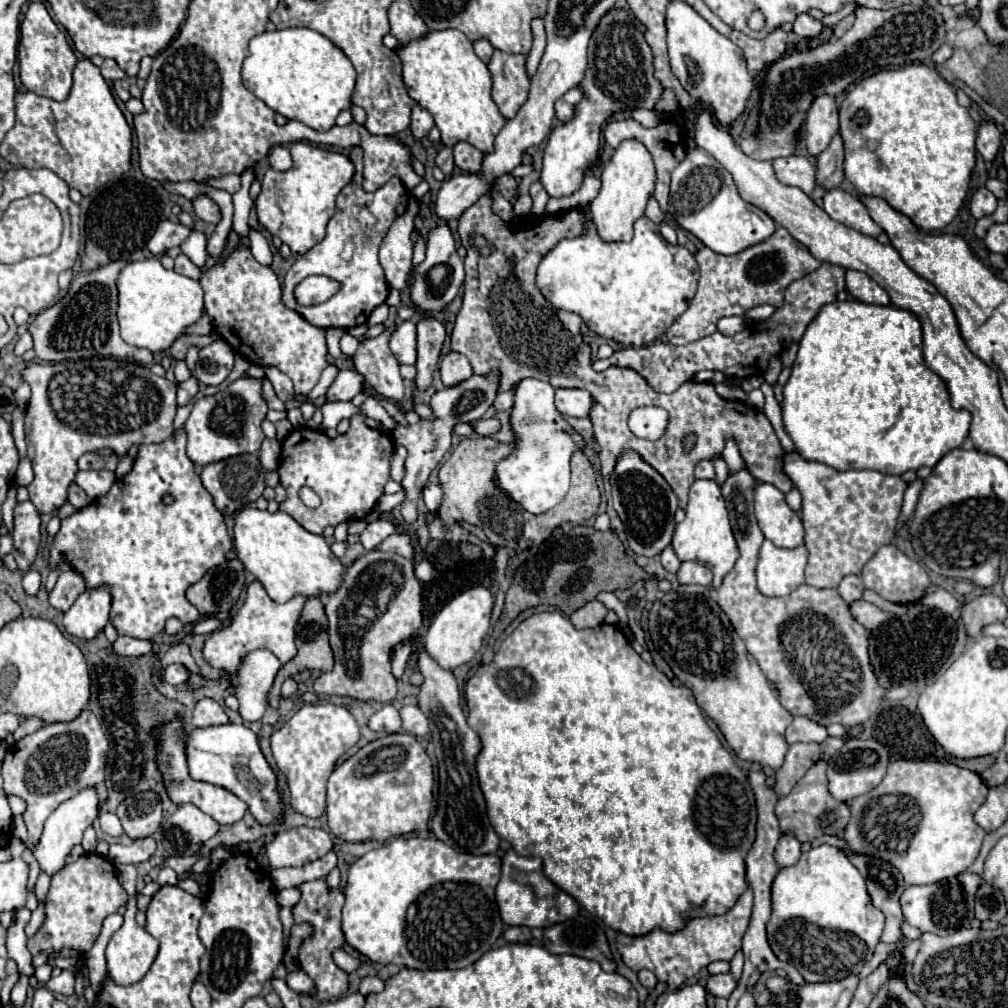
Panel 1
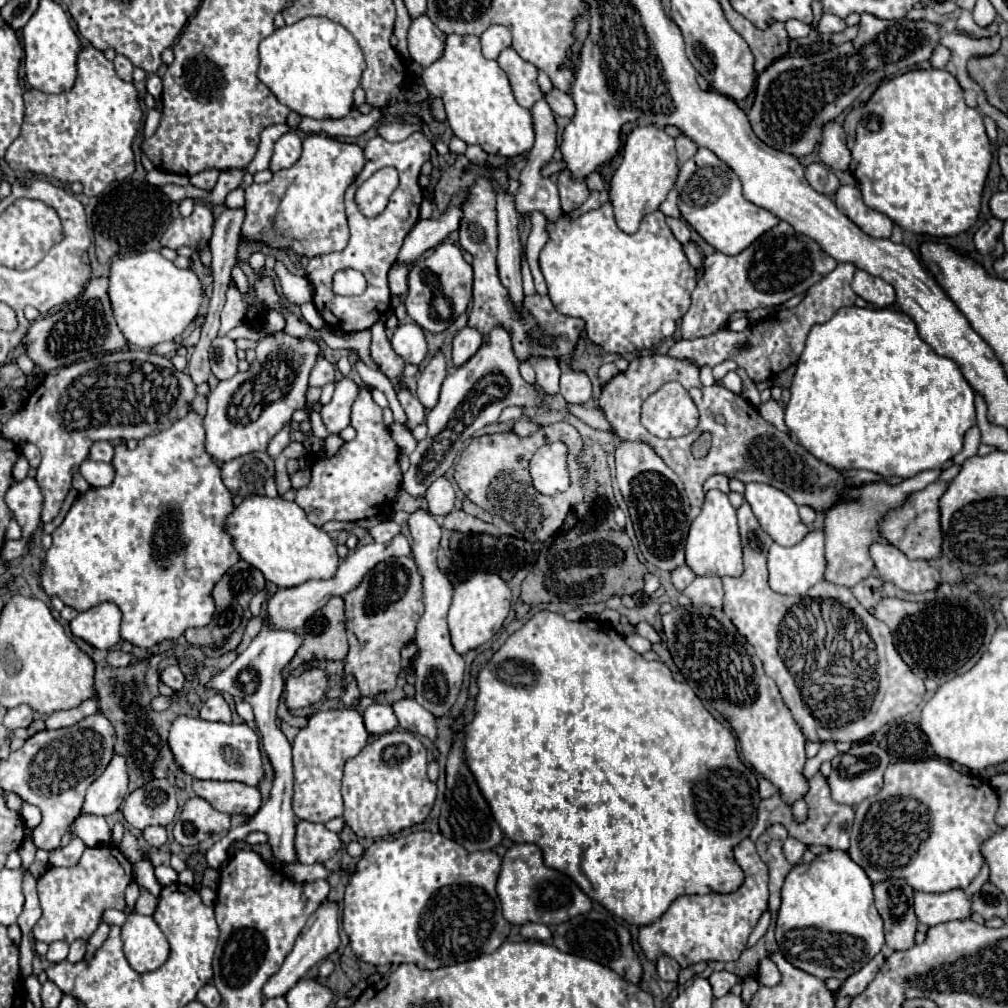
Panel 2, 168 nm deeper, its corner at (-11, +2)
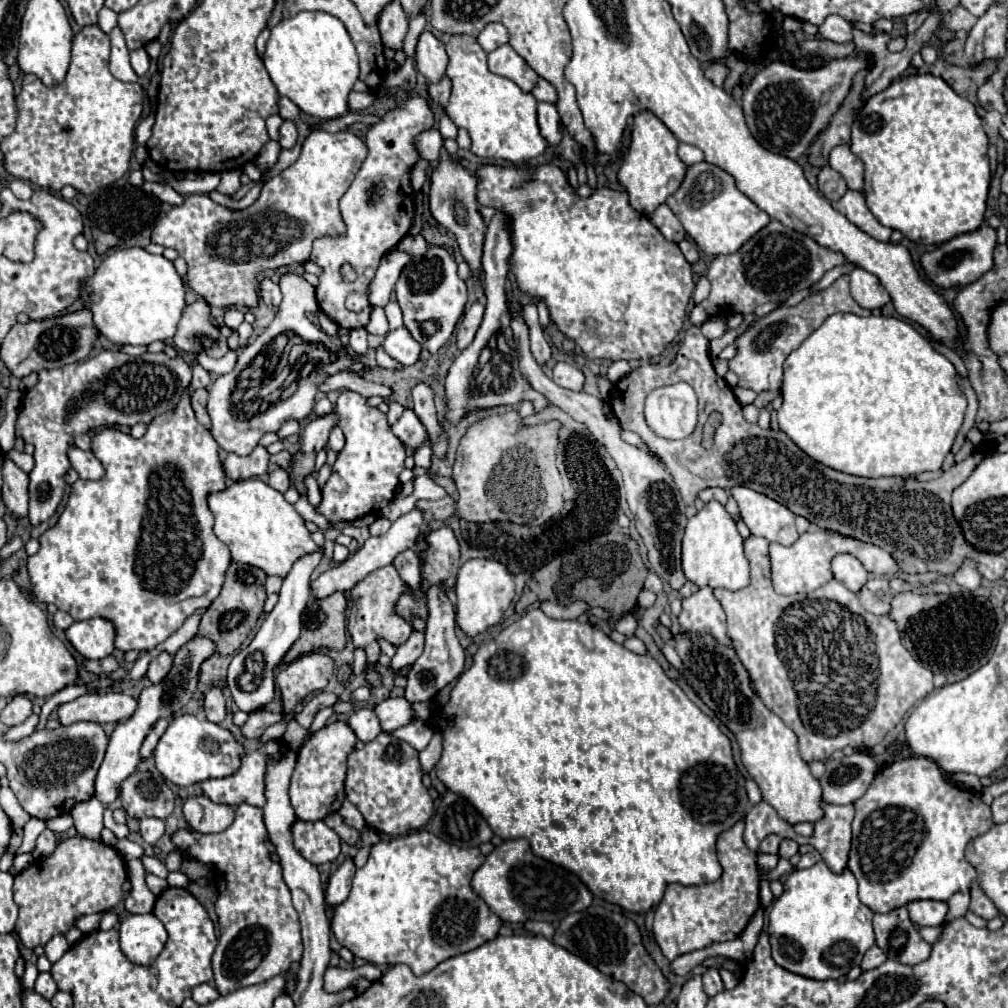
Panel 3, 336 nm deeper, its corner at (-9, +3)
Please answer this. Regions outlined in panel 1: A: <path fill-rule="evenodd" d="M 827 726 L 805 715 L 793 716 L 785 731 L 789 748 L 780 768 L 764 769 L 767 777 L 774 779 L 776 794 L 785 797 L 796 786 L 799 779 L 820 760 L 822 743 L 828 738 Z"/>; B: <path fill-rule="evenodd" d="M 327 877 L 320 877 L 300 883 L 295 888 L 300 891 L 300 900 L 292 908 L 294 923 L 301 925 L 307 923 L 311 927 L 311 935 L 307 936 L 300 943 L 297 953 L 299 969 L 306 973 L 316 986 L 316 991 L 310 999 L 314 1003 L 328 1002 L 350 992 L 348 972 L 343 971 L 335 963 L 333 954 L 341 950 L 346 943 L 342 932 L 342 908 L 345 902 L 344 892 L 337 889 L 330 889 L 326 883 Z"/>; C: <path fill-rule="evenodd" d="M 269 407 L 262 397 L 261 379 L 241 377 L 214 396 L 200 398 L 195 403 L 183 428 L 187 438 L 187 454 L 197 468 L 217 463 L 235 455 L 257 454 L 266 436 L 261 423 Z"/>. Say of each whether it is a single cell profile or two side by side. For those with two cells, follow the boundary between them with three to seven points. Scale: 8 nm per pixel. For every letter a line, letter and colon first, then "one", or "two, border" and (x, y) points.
A: two, border (820, 744), (813, 741), (799, 741), (789, 746)
B: one
C: one

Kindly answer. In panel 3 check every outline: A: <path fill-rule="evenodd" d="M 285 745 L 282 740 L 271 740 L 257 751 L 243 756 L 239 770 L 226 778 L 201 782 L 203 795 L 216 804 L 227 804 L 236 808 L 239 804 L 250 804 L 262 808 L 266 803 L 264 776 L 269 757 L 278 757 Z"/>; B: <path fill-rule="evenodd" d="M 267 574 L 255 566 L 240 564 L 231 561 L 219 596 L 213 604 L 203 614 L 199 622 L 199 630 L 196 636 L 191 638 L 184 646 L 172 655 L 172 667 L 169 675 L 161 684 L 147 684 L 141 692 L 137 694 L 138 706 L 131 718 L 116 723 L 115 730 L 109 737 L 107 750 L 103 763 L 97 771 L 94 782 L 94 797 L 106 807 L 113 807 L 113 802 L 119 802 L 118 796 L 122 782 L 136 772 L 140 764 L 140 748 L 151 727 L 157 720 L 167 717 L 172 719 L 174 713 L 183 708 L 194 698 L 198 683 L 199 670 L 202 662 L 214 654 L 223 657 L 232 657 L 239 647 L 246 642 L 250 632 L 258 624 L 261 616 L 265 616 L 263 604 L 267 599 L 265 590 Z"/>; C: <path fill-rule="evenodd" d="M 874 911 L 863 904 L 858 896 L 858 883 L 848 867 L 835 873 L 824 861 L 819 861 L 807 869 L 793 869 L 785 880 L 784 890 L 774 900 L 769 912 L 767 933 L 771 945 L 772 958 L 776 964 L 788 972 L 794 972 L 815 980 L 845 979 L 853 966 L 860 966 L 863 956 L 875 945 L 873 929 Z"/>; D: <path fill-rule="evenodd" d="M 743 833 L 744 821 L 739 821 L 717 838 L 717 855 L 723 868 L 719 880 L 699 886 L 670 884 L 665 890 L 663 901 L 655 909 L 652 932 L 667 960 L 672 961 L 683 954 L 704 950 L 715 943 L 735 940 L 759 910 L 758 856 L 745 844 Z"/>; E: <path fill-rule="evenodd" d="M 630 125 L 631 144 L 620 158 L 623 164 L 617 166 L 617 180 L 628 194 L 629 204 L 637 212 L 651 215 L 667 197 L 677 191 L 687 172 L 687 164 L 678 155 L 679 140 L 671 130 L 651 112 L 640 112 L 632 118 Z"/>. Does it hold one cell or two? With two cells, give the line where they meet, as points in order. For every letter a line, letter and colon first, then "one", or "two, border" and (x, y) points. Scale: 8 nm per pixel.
A: one
B: two, border (196, 636), (206, 636), (210, 639), (214, 643), (216, 653)
C: one
D: one
E: one

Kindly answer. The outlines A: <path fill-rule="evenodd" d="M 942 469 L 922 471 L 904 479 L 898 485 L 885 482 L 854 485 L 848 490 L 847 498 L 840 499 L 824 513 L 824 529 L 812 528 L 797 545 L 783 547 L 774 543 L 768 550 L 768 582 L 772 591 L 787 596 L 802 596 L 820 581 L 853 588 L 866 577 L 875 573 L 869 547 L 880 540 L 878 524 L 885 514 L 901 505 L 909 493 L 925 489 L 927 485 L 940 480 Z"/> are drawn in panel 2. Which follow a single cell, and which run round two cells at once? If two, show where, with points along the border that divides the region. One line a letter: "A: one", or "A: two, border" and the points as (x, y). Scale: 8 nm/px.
A: two, border (823, 529), (823, 554), (824, 579)

